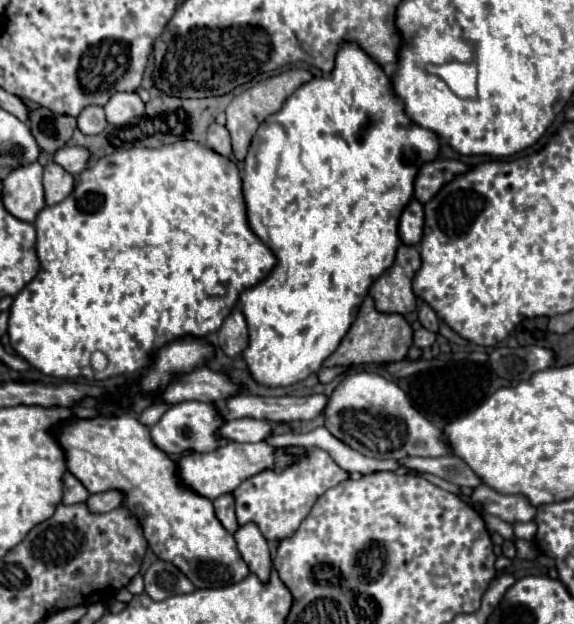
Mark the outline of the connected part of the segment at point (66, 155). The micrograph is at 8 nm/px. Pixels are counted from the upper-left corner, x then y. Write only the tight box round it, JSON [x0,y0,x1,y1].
[54,145,90,177]

